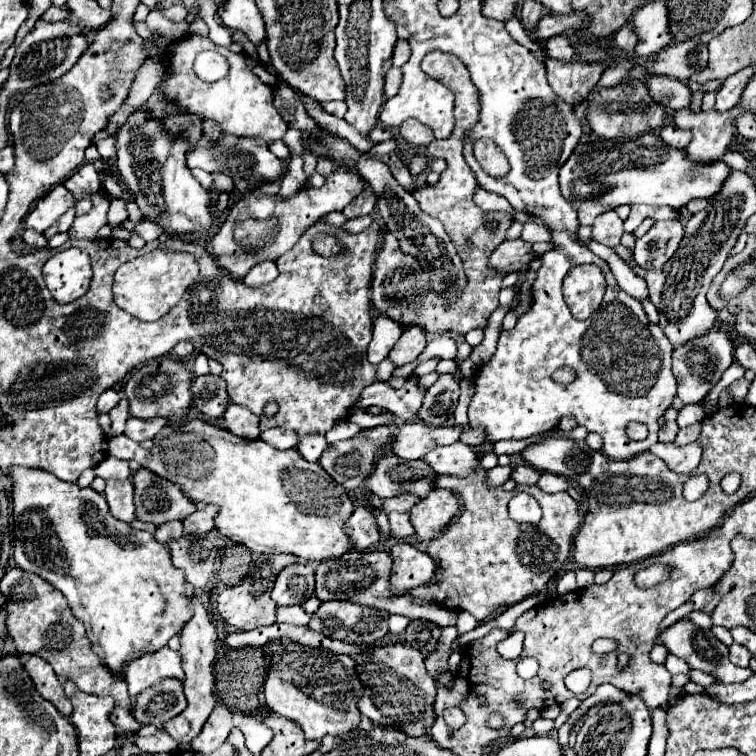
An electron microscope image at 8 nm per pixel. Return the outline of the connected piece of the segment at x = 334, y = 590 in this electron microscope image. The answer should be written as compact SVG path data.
M351 550L339 558L323 560L317 570L315 570L315 596L325 602L325 600L351 600L357 604L365 604L371 608L387 610L389 614L401 614L409 616L409 620L425 620L433 622L439 628L445 626L455 626L457 624L457 612L443 608L441 604L417 604L409 596L395 596L391 594L391 556L387 552L357 552Z

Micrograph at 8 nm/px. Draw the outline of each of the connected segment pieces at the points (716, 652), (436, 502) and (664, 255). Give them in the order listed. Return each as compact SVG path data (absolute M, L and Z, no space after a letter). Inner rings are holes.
M689 618L677 620L677 622L671 624L669 628L665 628L665 630L661 632L661 644L663 644L671 654L675 654L677 658L683 658L685 662L689 662L689 664L691 664L693 668L697 668L697 670L703 670L703 672L713 674L719 682L725 682L725 684L729 684L729 682L743 682L753 674L753 671L749 667L742 668L733 666L733 664L729 662L729 648L727 648L723 642L719 642L719 640L711 634L711 630L701 630L701 628L697 628Z
M433 490L427 498L419 500L411 510L411 522L421 542L433 540L461 510L457 494L451 490Z
M679 220L655 222L651 230L637 240L635 262L643 270L661 268L675 254L681 238L683 238L683 224Z

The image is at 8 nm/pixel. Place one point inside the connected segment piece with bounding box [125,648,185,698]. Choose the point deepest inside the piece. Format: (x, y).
(141, 674)

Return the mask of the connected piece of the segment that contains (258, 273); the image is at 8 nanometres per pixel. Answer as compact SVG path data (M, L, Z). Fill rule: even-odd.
M267 260L267 262L255 264L255 266L249 270L249 274L243 278L243 282L245 282L247 286L261 286L261 284L267 284L267 282L275 280L277 276L279 276L279 272L277 272L275 262Z

